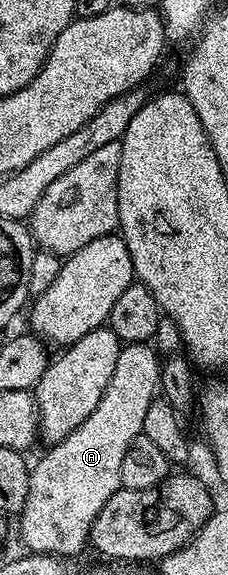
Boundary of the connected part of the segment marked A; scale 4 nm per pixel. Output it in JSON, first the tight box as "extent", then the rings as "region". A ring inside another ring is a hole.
{"extent":[19,343,161,557],"region":[[[150,343],[123,344],[117,354],[117,370],[113,370],[113,378],[109,378],[109,386],[97,402],[97,410],[70,432],[60,444],[52,444],[47,453],[39,461],[30,465],[29,498],[25,498],[19,520],[19,532],[23,535],[24,549],[44,556],[78,557],[79,551],[88,547],[91,539],[91,527],[101,514],[101,506],[113,498],[123,487],[121,482],[121,462],[125,462],[125,454],[131,443],[142,436],[145,426],[145,414],[149,414],[149,406],[160,391],[161,356]]]}

